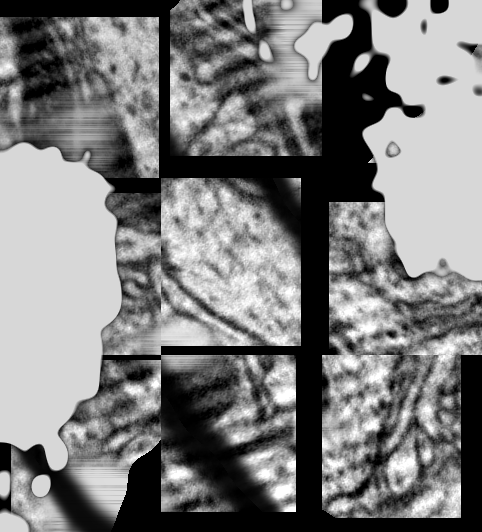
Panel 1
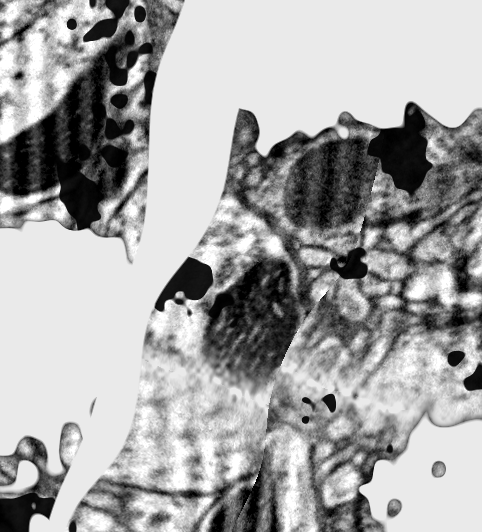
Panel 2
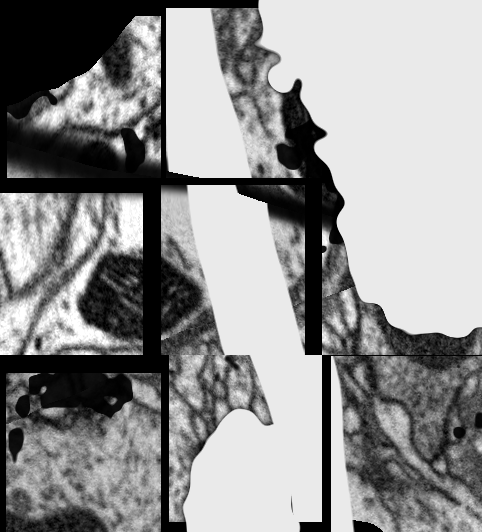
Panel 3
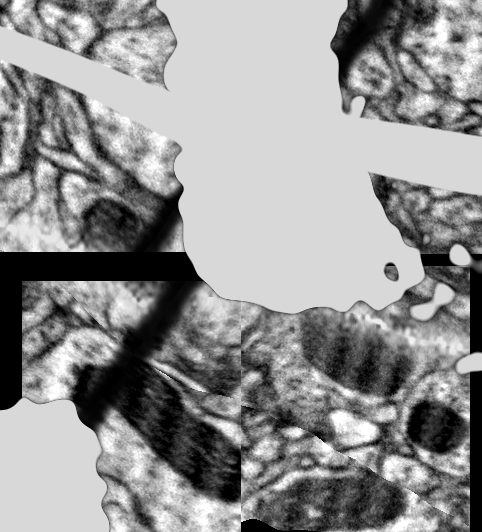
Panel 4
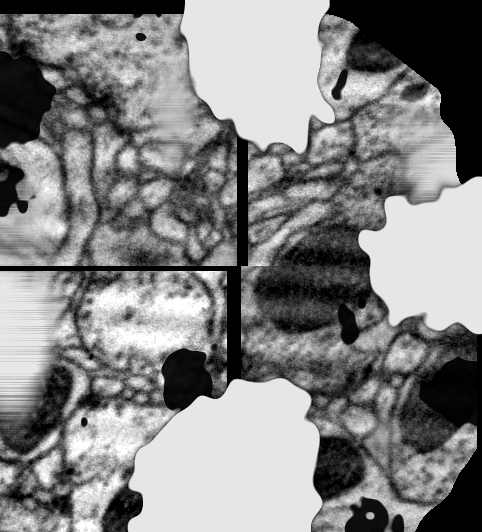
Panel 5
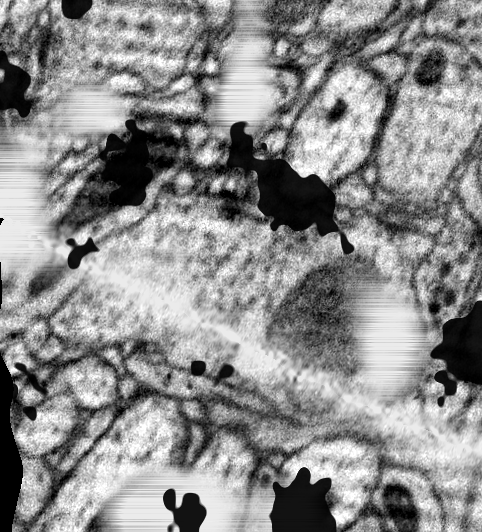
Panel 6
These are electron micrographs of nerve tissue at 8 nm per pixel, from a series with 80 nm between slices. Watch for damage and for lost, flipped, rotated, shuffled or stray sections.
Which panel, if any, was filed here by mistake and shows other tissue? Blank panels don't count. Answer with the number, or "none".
6

